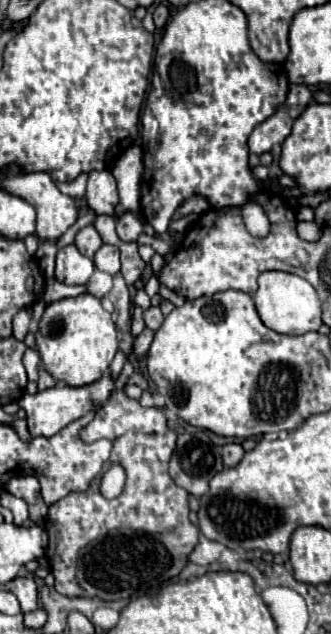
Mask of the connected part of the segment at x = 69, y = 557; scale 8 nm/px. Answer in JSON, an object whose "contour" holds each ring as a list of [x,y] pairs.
{"contour":[[[121,389],[113,391],[113,397],[103,405],[95,419],[81,429],[83,441],[109,439],[113,443],[111,457],[105,463],[105,469],[111,463],[121,463],[127,471],[127,483],[119,497],[105,499],[99,493],[101,475],[95,477],[89,489],[81,493],[65,495],[57,505],[49,507],[49,547],[47,559],[51,563],[51,573],[55,577],[55,589],[67,597],[85,597],[75,577],[75,565],[79,551],[93,539],[105,535],[111,529],[133,529],[147,533],[173,531],[185,541],[199,541],[199,529],[189,521],[189,495],[185,489],[177,487],[169,477],[169,457],[177,445],[177,433],[167,425],[165,411],[159,407],[141,407],[137,399],[129,399]]]}

